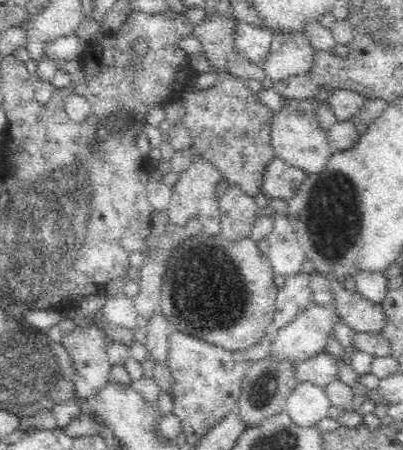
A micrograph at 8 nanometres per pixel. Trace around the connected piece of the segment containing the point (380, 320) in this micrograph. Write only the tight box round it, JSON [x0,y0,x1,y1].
[329,280,387,334]

